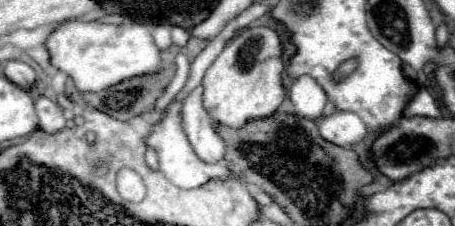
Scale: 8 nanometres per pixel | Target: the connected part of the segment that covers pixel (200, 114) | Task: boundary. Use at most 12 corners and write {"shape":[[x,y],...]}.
{"shape":[[201,87],[183,105],[185,131],[205,163],[225,157],[217,125],[201,105]]}

